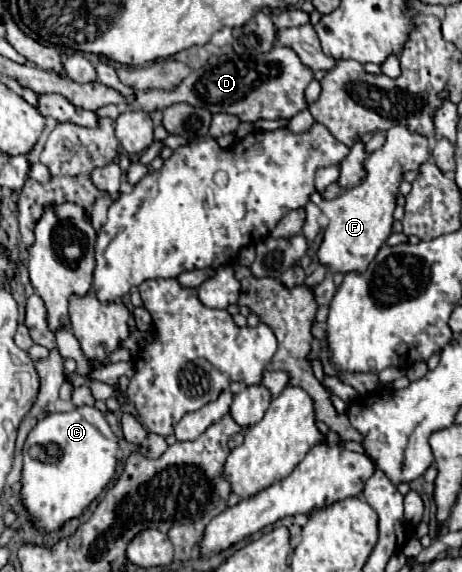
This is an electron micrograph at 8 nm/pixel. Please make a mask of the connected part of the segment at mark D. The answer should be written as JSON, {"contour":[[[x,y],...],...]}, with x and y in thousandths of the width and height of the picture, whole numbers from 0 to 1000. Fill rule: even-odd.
{"contour":[[[595,80],[578,94],[561,94],[552,101],[517,101],[513,94],[504,98],[478,98],[452,105],[431,129],[409,129],[387,154],[357,161],[357,157],[314,157],[297,161],[253,136],[253,126],[245,115],[214,108],[210,112],[210,133],[214,143],[227,150],[262,161],[266,168],[292,168],[288,178],[275,182],[275,192],[310,192],[310,196],[335,196],[335,192],[357,192],[361,185],[374,185],[383,178],[405,178],[426,189],[448,189],[457,199],[504,199],[522,213],[556,213],[561,206],[574,210],[604,210],[604,206],[634,206],[652,192],[665,189],[660,175],[660,154],[677,140],[677,122],[660,119],[652,112],[647,98],[617,80]]]}

